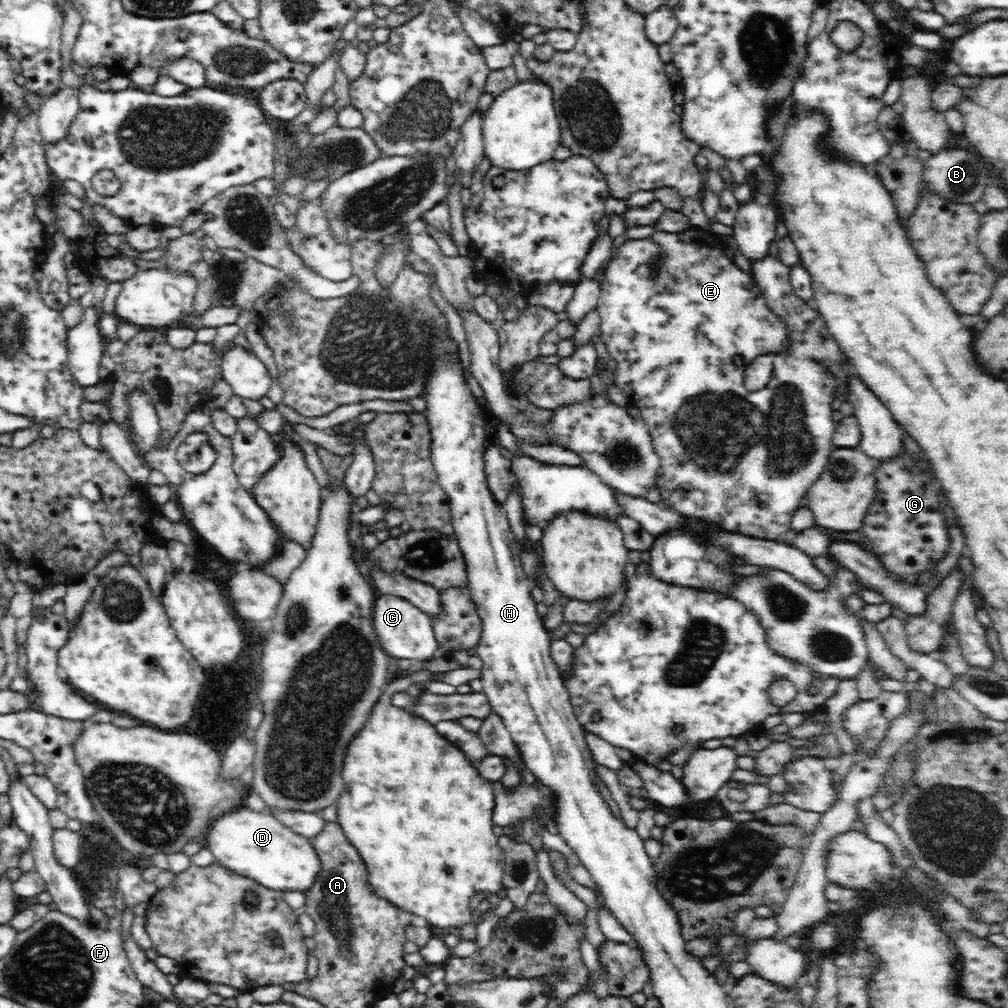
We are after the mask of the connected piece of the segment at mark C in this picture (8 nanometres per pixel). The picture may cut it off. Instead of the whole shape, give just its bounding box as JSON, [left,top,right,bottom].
[372,593,436,661]

